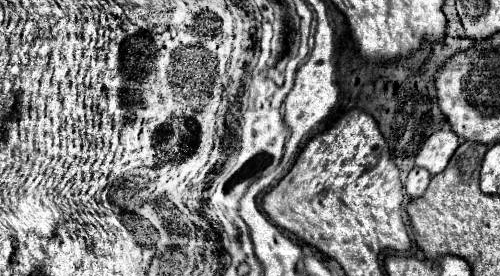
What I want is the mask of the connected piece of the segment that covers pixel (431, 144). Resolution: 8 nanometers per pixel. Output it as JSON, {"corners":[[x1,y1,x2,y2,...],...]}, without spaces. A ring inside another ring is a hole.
{"corners":[[440,129,424,141,420,151,416,153,414,163,426,169,430,175,438,175,448,165,456,147,458,147,458,137,452,131]]}

